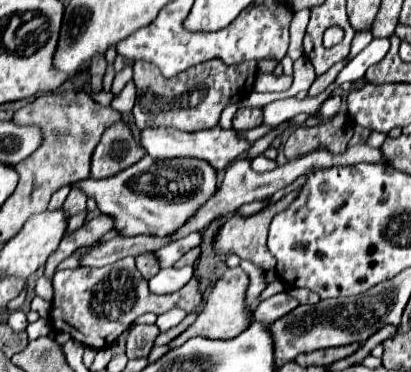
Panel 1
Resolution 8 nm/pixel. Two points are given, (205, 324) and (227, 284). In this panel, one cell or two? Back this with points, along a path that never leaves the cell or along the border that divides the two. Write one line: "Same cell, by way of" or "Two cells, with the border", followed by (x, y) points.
Same cell, by way of (220, 304)

